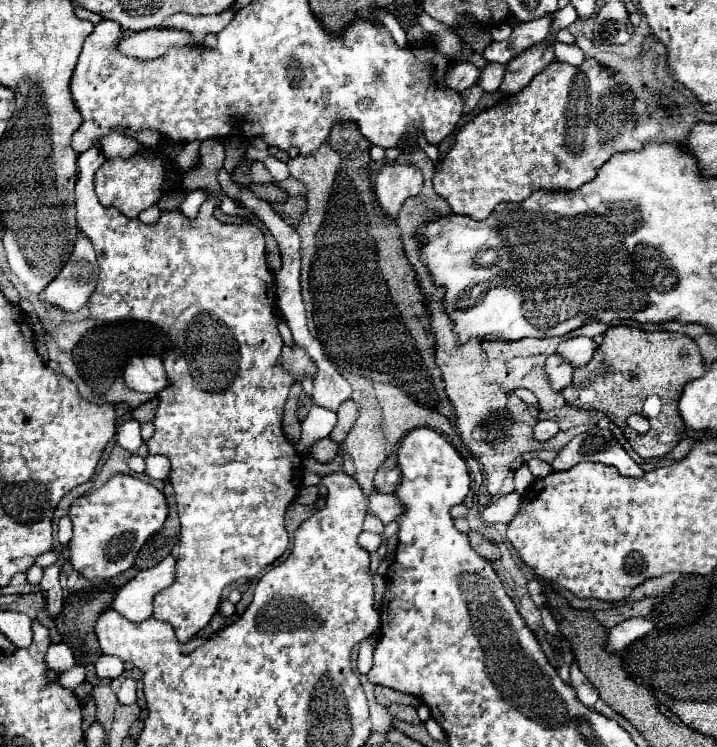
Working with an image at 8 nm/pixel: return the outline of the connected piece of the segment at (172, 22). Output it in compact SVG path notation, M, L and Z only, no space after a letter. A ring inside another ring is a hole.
M226 10L218 16L190 16L190 14L174 14L168 20L164 20L158 28L174 28L184 30L192 34L194 44L200 46L204 42L204 36L210 32L220 32L220 28L226 28L226 24L234 18L234 10Z

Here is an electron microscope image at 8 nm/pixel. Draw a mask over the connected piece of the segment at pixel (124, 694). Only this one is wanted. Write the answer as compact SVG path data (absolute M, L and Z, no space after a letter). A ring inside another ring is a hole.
M132 678L122 684L122 688L118 692L118 702L122 702L122 704L134 704L136 702L136 682ZM132 684L134 684L134 688L132 688Z

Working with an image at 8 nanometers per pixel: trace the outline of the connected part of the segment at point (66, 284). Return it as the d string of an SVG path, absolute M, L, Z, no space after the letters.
M78 234L74 254L70 262L62 268L58 278L54 278L44 290L44 302L52 308L64 312L78 312L88 304L98 284L98 264L92 244Z

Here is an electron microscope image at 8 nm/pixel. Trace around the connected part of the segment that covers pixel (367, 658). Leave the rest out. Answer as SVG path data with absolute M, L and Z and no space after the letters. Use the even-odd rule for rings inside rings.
M362 642L360 652L358 652L358 672L360 674L368 674L368 670L372 668L372 654L374 654L374 646L370 642Z

